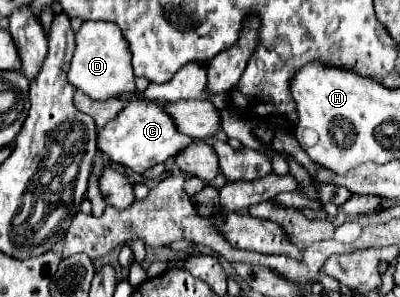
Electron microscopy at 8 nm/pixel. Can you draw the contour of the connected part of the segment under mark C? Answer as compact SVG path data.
M132 99L124 107L124 111L120 111L120 115L112 123L108 123L108 127L98 131L98 149L106 157L110 157L110 161L126 165L136 173L144 173L156 163L164 163L168 157L174 157L190 143L192 139L178 131L176 123L164 111L160 101L150 101L150 99L148 101Z

